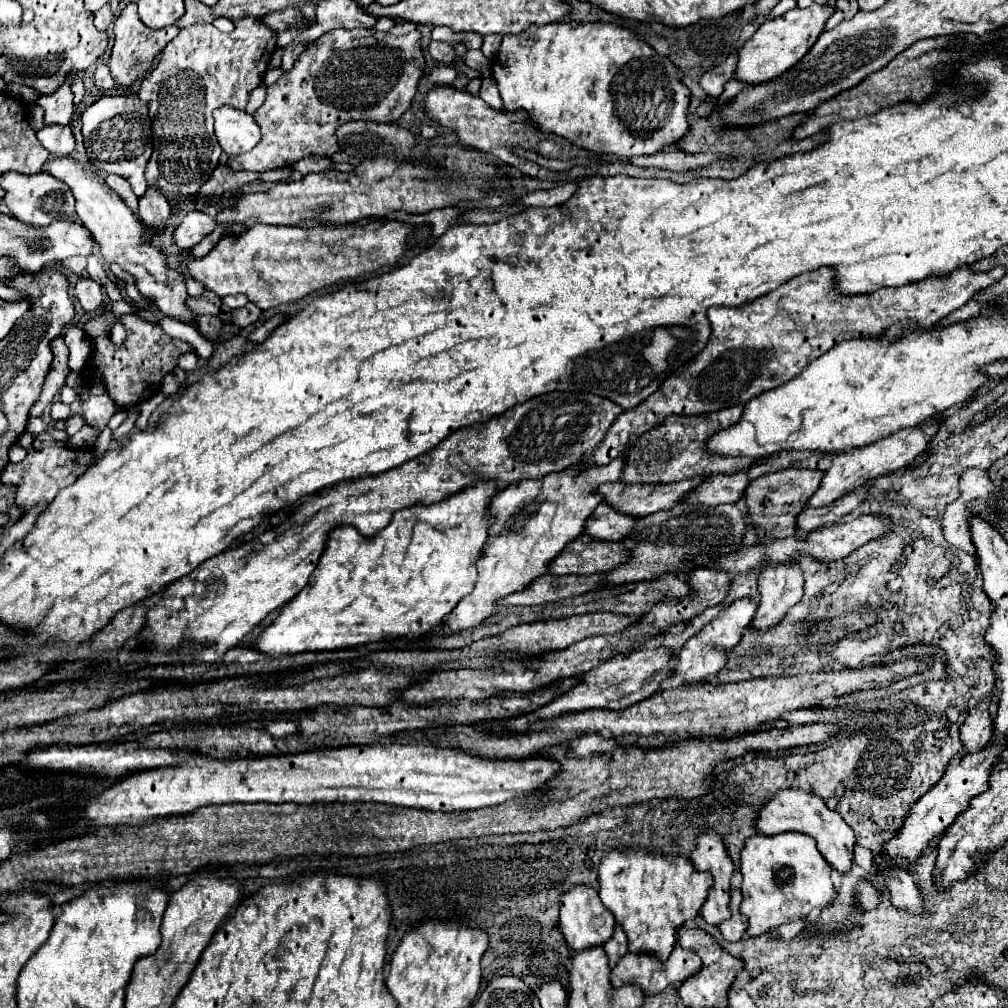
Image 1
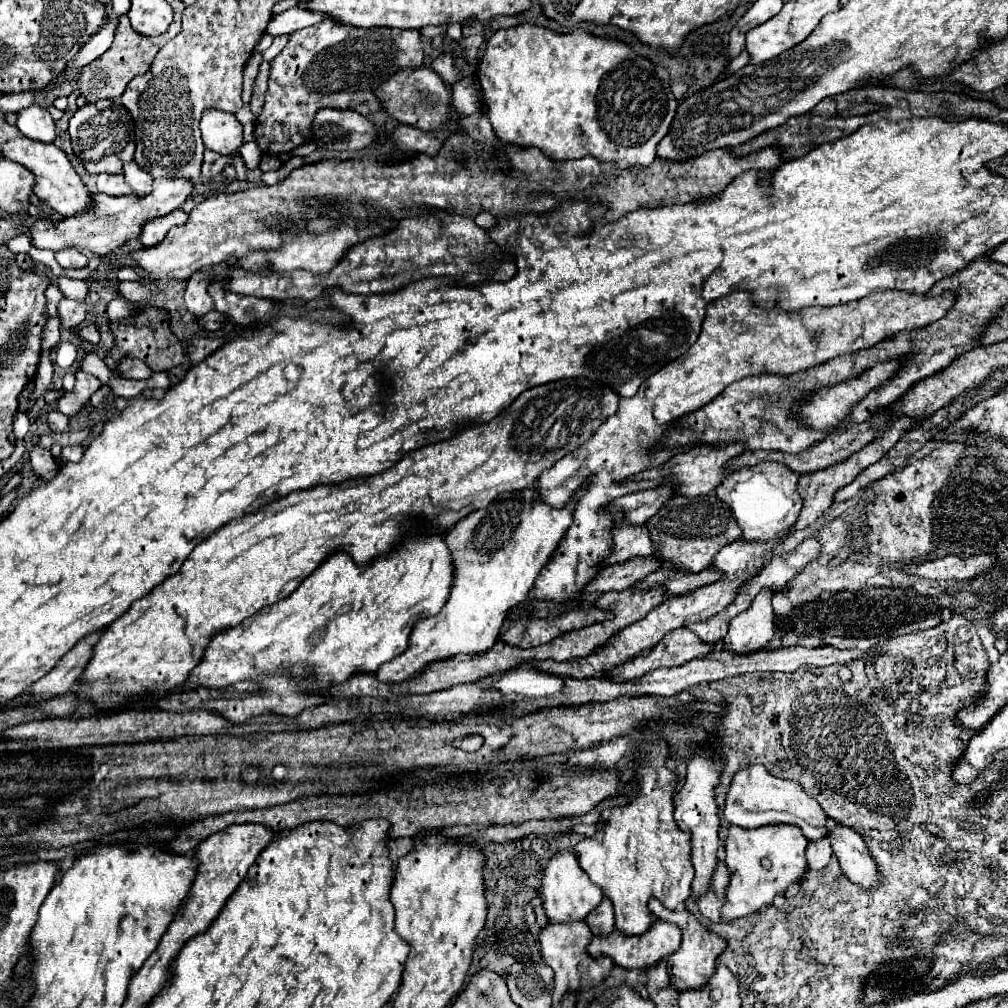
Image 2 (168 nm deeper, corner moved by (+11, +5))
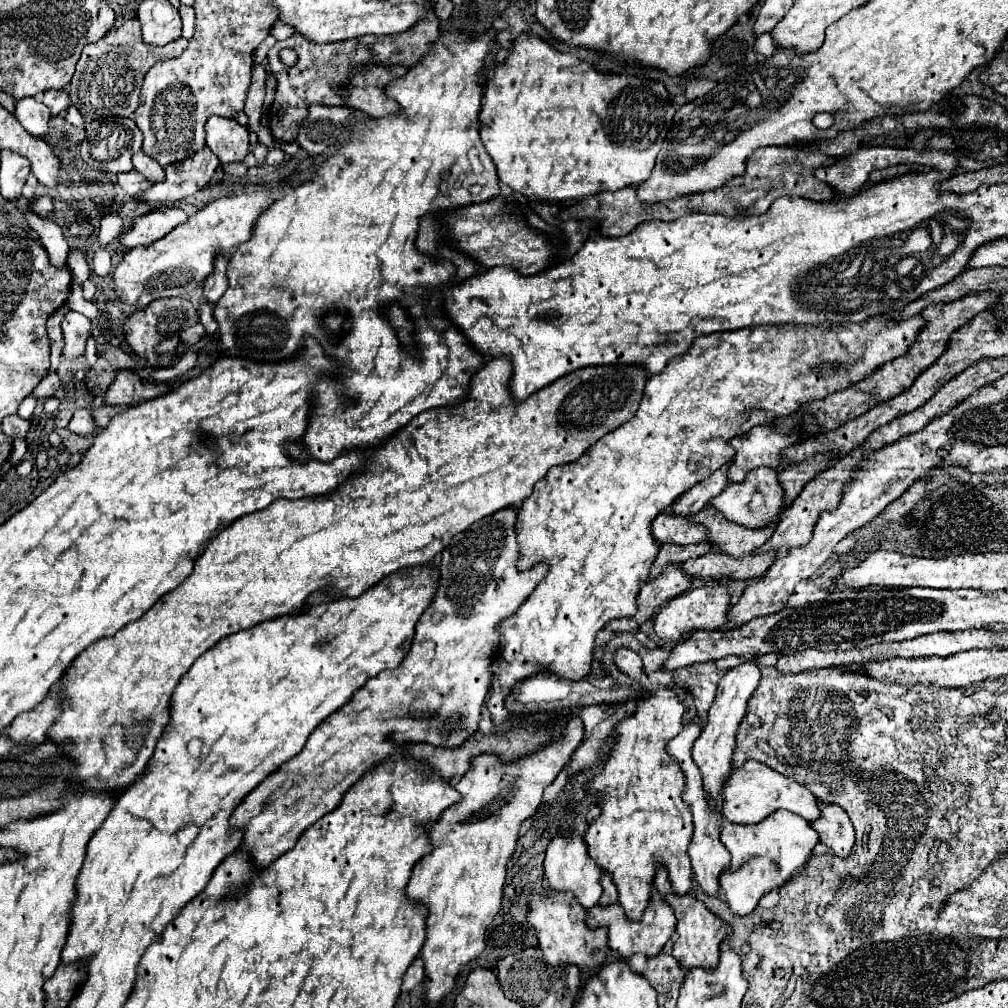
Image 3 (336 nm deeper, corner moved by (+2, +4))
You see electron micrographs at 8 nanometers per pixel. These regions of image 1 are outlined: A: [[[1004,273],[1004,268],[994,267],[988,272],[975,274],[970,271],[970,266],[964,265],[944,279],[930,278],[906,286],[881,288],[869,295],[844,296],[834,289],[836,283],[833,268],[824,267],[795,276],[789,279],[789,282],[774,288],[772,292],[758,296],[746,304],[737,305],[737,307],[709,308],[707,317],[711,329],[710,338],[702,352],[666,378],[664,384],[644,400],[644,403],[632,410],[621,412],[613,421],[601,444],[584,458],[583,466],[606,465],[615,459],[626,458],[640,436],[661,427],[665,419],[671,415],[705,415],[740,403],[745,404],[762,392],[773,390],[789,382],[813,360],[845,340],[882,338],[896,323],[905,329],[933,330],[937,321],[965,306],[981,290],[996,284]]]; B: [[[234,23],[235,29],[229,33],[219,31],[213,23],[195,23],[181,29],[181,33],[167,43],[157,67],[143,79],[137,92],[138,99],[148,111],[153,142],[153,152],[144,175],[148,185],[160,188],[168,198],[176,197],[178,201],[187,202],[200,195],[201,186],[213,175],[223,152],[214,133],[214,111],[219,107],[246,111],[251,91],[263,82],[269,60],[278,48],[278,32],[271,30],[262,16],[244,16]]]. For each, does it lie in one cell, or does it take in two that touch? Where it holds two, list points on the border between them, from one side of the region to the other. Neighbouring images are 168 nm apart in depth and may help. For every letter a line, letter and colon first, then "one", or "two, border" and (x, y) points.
A: one
B: one

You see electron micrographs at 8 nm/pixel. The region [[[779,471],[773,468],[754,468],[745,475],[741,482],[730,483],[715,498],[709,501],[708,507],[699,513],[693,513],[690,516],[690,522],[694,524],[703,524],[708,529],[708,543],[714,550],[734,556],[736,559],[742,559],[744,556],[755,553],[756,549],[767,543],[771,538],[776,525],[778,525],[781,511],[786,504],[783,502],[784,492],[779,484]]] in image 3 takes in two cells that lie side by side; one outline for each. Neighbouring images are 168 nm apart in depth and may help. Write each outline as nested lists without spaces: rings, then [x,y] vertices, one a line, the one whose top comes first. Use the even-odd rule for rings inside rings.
[[[754,468],[745,475],[741,482],[730,483],[715,498],[709,501],[708,507],[719,510],[727,520],[736,522],[746,528],[763,528],[779,519],[786,504],[783,502],[784,492],[779,484],[779,471],[773,468]]]
[[[706,507],[690,516],[690,522],[703,524],[708,529],[708,543],[714,550],[742,559],[755,553],[756,549],[771,538],[779,519],[763,528],[746,528],[736,522],[727,520],[719,510]]]

